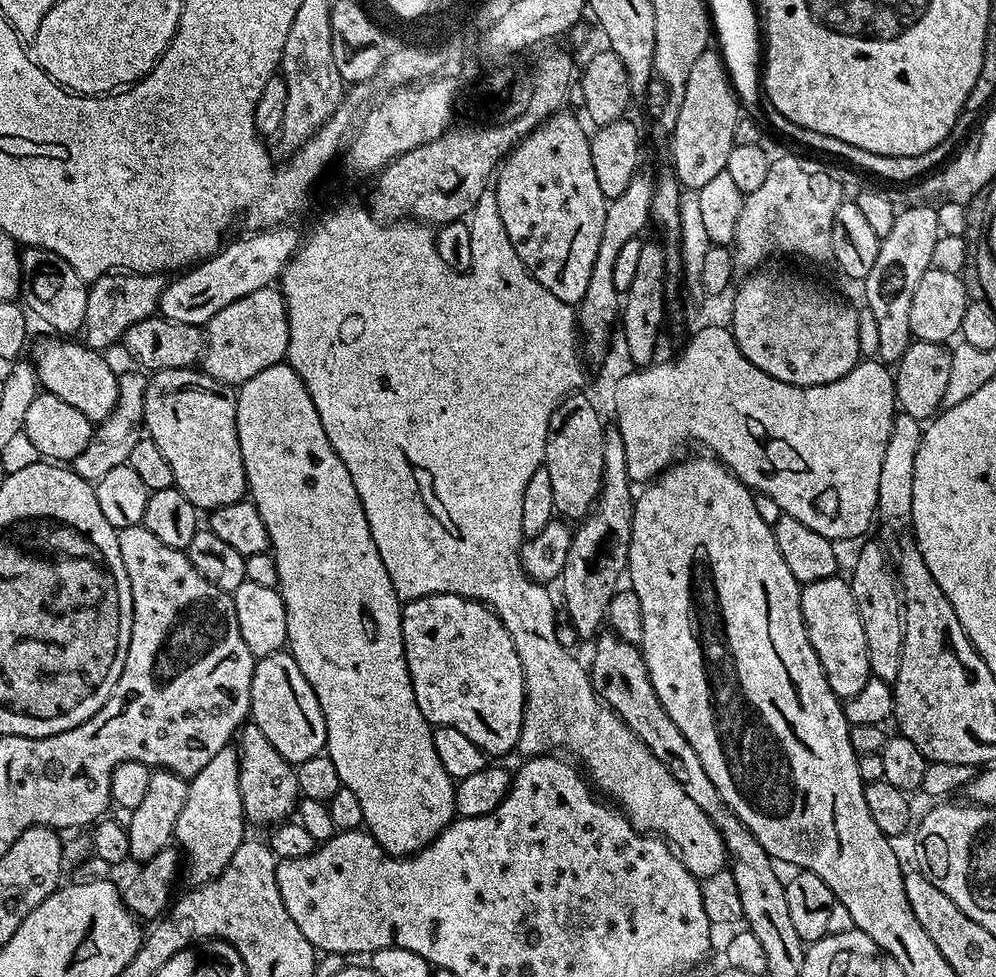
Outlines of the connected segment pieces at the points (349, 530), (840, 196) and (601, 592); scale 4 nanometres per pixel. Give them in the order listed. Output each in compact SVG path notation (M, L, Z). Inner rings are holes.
M281 362L262 370L245 384L239 385L236 397L236 429L238 430L238 446L242 450L242 462L246 466L248 479L247 495L253 506L266 522L266 534L274 562L278 568L280 597L286 606L286 630L288 631L287 651L291 652L294 662L298 662L298 670L310 682L314 694L318 698L318 706L322 706L322 714L326 718L326 755L338 769L341 785L358 797L362 805L363 827L374 837L391 856L411 856L431 844L443 828L448 827L456 816L456 784L451 776L442 770L442 761L434 750L432 737L433 725L418 710L418 702L414 698L414 690L410 682L410 674L404 657L404 639L402 638L402 622L400 609L402 602L394 594L394 586L390 582L390 574L386 574L386 566L382 566L382 558L378 558L378 546L374 546L374 538L370 534L370 526L366 522L366 514L362 510L362 502L358 498L358 490L354 490L354 482L350 478L350 470L338 458L334 446L330 446L330 438L326 438L326 430L322 430L322 422L318 418L318 410L298 374Z
M800 154L804 156L776 156L773 159L770 171L766 174L766 178L762 181L762 187L753 192L747 193L742 202L742 214L738 214L738 224L734 226L734 238L731 242L732 257L734 258L734 266L737 273L751 274L765 263L764 259L767 258L771 252L785 252L788 256L801 256L804 260L832 260L832 243L834 242L834 214L838 214L838 206L846 199L846 192L840 185L840 180L827 168L825 161L820 158L813 158L808 154Z
M614 426L605 427L600 493L596 503L592 505L592 511L575 525L570 550L566 554L566 566L558 577L560 592L564 595L563 611L564 608L568 611L565 612L566 619L574 626L581 641L591 641L601 631L599 628L605 627L611 598L625 579L630 554L633 503L634 485L626 470L626 450L622 446L622 434Z

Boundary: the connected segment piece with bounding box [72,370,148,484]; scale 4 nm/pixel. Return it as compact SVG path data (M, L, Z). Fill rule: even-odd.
M132 370L136 372L123 372L117 375L118 380L118 402L115 403L114 410L111 414L102 420L94 429L90 442L87 443L86 448L81 455L75 457L72 461L72 469L78 473L79 476L88 483L94 484L97 480L105 477L110 470L116 469L118 466L127 463L132 450L134 450L135 443L142 438L141 426L143 423L144 406L145 406L145 390L148 385L147 375L140 370Z

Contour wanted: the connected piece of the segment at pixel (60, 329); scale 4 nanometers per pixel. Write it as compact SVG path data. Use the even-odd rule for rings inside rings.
M25 247L20 252L19 299L35 319L37 316L42 323L49 324L53 328L49 328L53 333L68 338L76 334L72 332L79 333L83 329L88 289L89 285L82 278L78 278L74 266L70 266L66 258L58 258L58 254L45 248Z

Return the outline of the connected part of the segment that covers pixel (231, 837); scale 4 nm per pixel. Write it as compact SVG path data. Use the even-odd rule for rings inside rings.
M229 746L218 750L218 754L188 780L186 806L182 806L182 814L178 814L174 840L182 853L183 867L188 867L189 885L199 886L218 878L230 858L234 858L234 850L245 842L246 821L238 786L239 773L240 753Z

